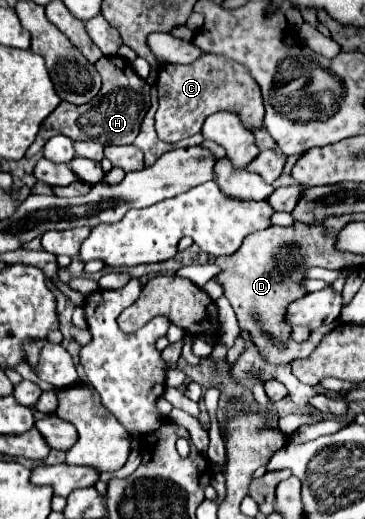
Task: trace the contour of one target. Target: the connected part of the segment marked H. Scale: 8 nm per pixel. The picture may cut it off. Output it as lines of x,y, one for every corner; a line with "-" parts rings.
102,57
96,61
98,73
102,73
100,93
86,105
66,105
60,103
42,123
42,129
56,129
68,135
72,141
98,141
102,145
130,145
140,133
146,107
150,107
150,85
140,79
132,67
122,57

